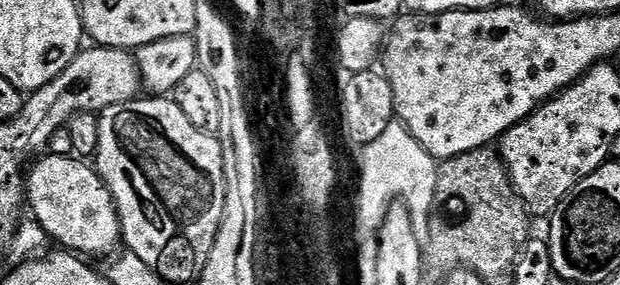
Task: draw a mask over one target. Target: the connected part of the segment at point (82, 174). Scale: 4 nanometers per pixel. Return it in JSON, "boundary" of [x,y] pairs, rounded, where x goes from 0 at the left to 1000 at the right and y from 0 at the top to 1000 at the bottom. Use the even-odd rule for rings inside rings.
{"boundary":[[[81,537],[65,551],[40,611],[40,709],[48,747],[50,737],[56,747],[52,751],[55,775],[61,779],[63,796],[76,818],[77,839],[84,853],[97,849],[102,860],[97,867],[103,881],[119,884],[129,898],[139,898],[142,909],[173,902],[177,909],[187,888],[184,877],[194,874],[198,818],[182,688],[173,649],[163,632],[152,579],[142,575],[126,551],[95,551]]]}

